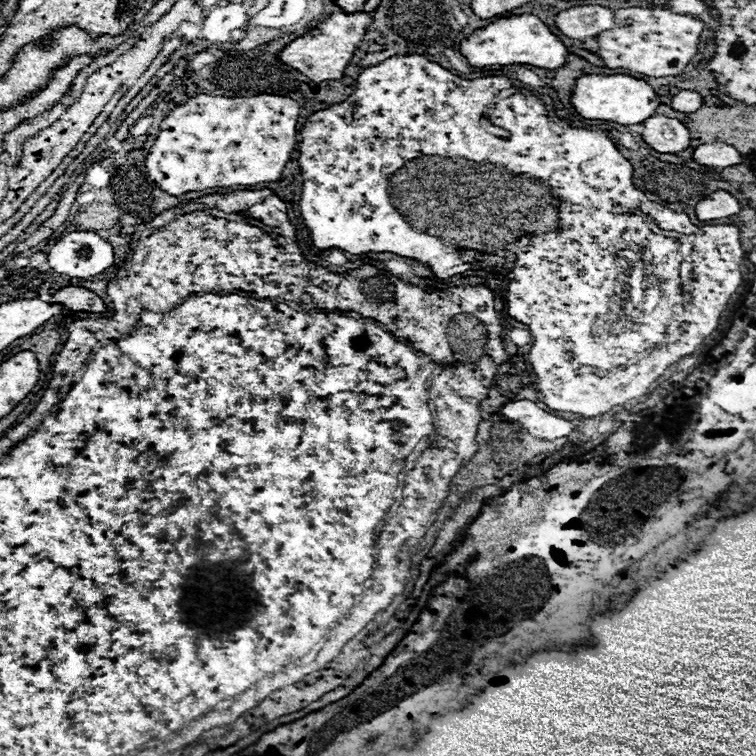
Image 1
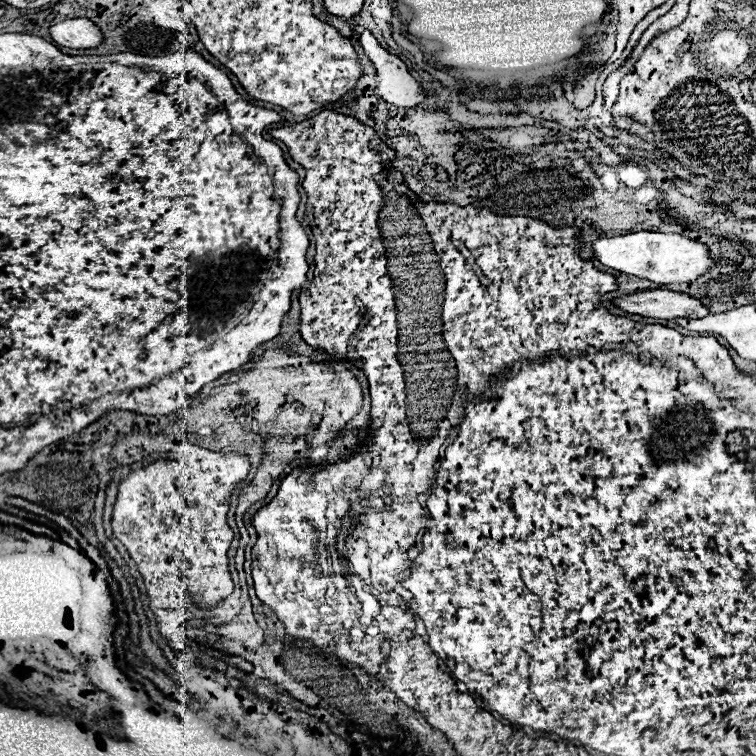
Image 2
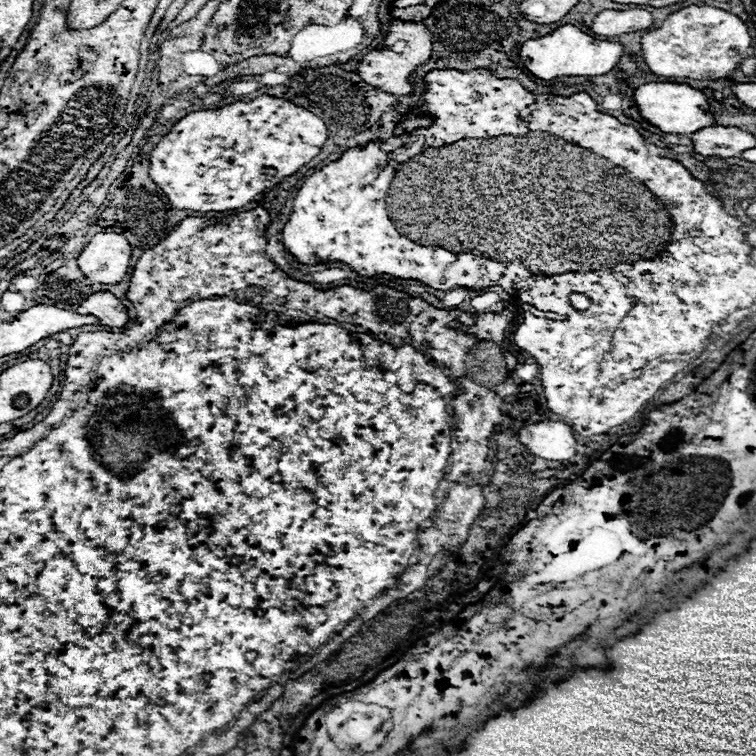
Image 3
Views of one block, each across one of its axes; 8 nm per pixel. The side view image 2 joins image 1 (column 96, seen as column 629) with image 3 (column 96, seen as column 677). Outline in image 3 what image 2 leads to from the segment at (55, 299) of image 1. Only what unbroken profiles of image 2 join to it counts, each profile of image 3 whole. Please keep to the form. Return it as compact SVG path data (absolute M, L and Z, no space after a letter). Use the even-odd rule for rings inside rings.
M94 292L94 294L90 294L78 306L78 312L92 314L92 316L96 316L100 320L100 324L112 326L112 328L122 328L128 322L126 306L122 306L122 302L110 292Z

